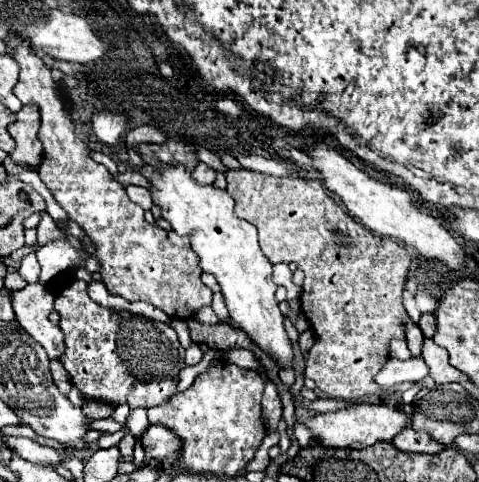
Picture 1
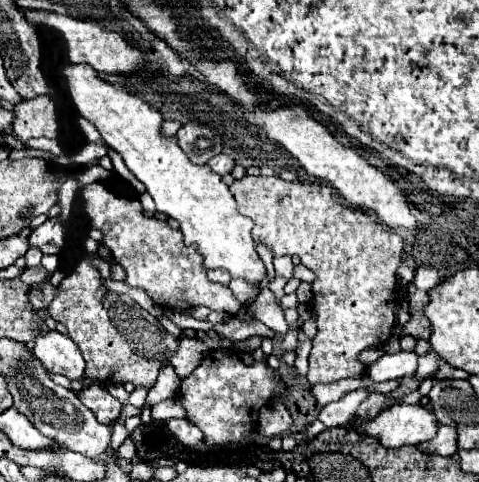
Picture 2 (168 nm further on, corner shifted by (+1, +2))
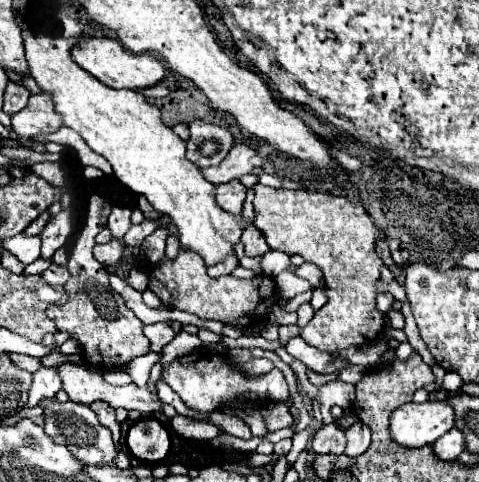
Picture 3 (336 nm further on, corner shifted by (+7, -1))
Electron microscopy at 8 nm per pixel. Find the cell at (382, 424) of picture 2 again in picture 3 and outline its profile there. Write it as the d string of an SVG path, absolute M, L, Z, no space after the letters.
M408 402L398 406L390 418L390 436L404 448L434 444L454 426L454 410L446 402Z

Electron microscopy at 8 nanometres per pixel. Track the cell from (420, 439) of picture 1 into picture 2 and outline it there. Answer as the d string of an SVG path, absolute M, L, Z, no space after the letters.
M442 425L438 429L438 435L422 445L418 445L420 451L426 451L430 455L442 455L442 457L450 457L458 451L458 435L454 431L454 427L448 427L448 425Z

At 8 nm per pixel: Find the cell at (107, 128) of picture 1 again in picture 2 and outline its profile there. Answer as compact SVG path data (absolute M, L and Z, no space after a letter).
M68 63L62 69L62 77L66 79L66 91L76 111L96 125L102 139L124 159L134 177L146 185L156 203L156 211L162 211L180 223L184 243L198 245L200 253L204 255L204 265L208 269L226 269L232 277L242 277L246 281L262 281L262 277L266 275L266 267L254 249L254 239L250 235L252 219L246 219L238 213L234 197L228 191L228 185L222 183L220 175L216 175L208 165L194 165L188 155L178 147L176 137L162 135L162 115L158 113L158 109L148 105L144 99L128 93L126 89L114 87L108 81L100 79L92 67Z

